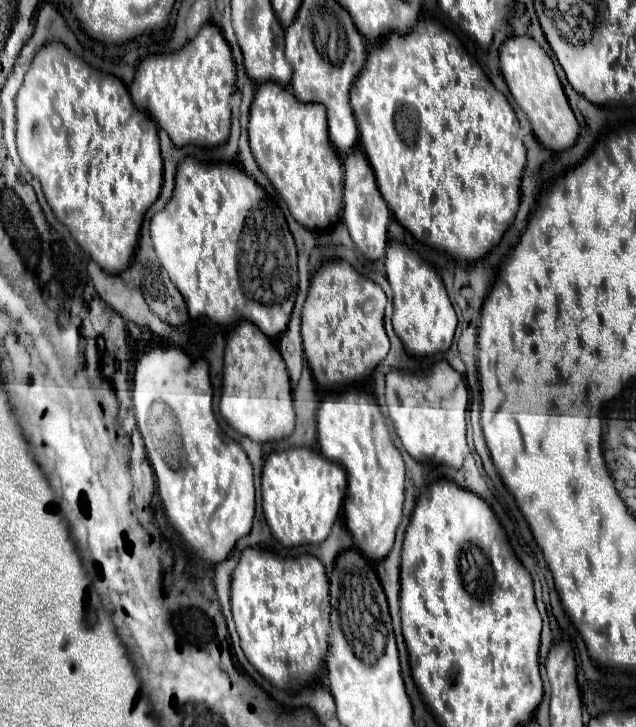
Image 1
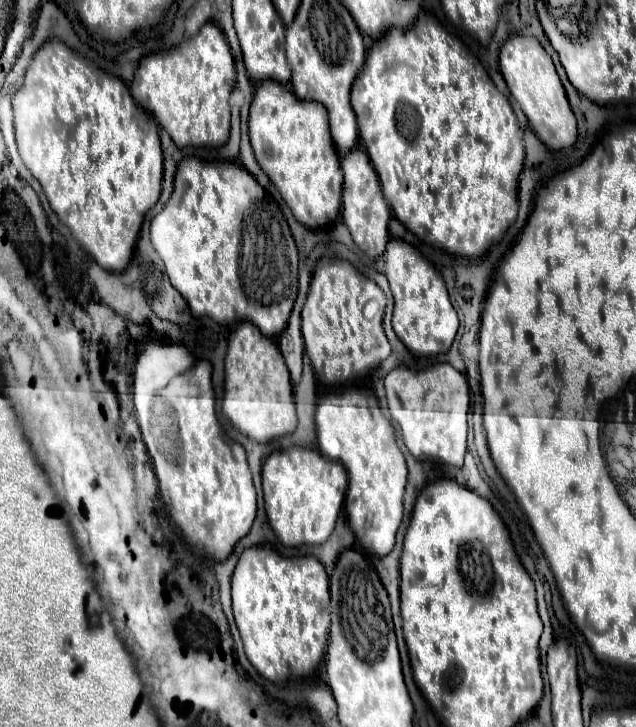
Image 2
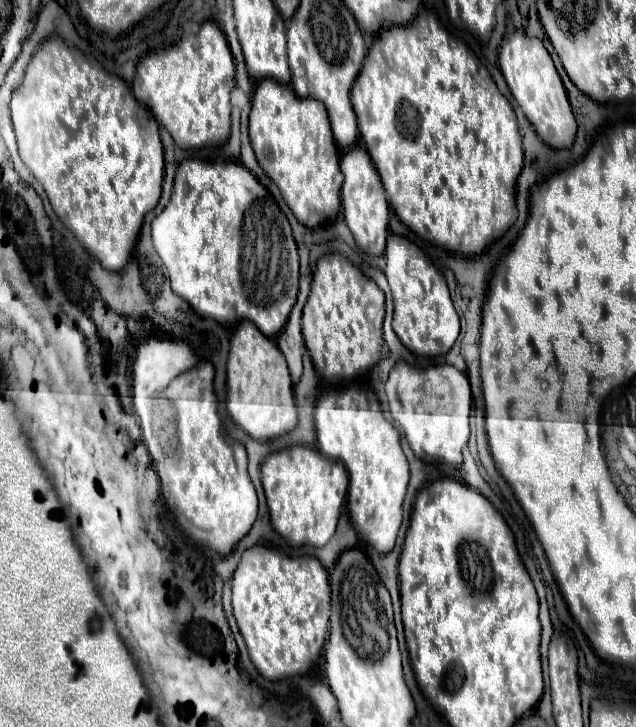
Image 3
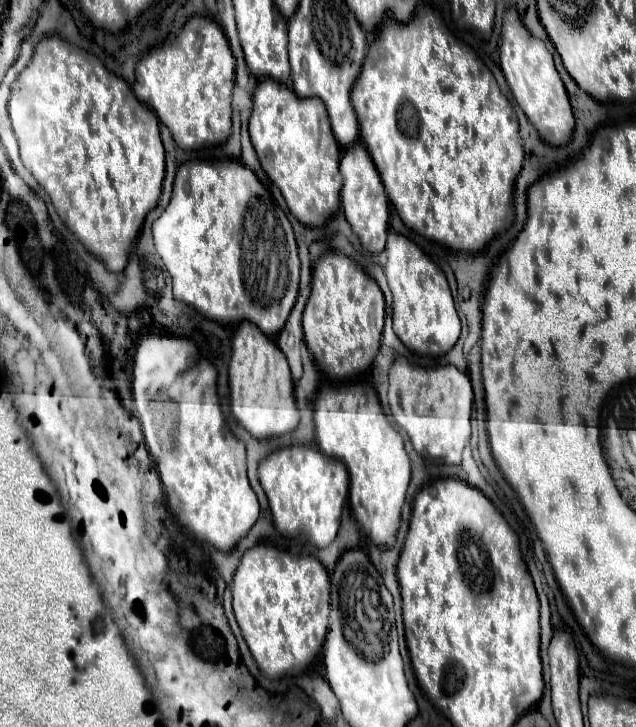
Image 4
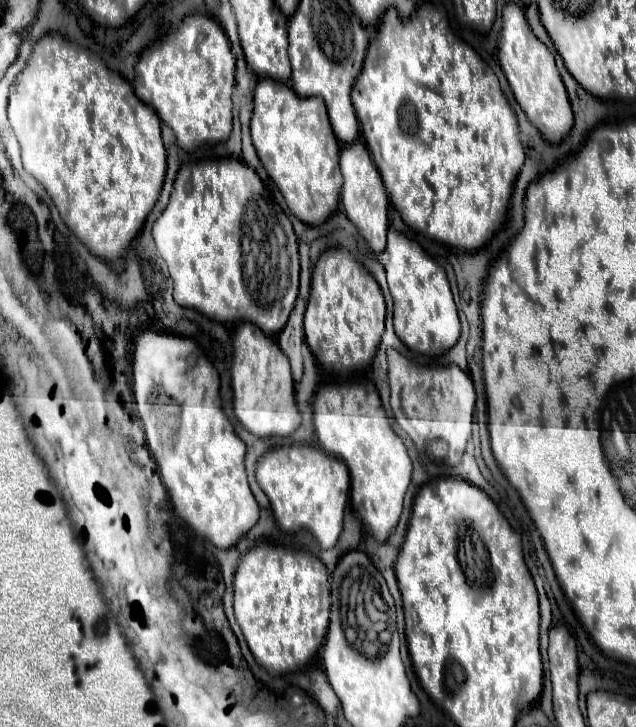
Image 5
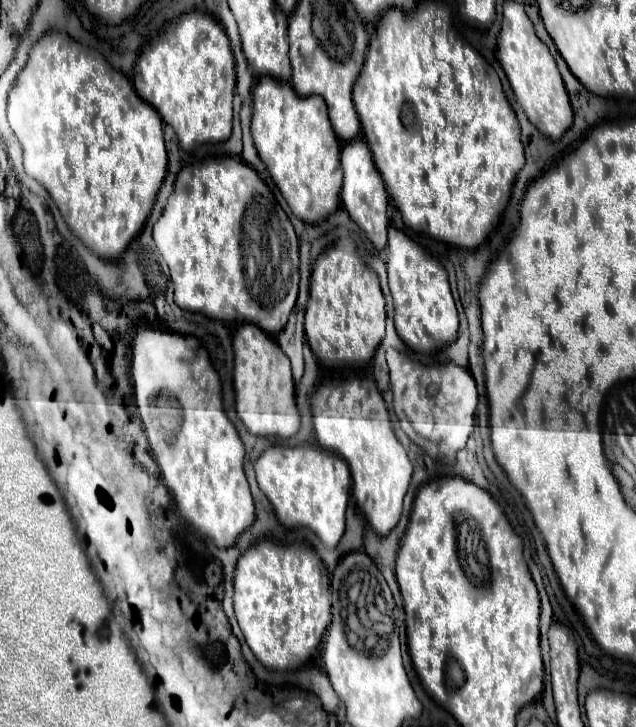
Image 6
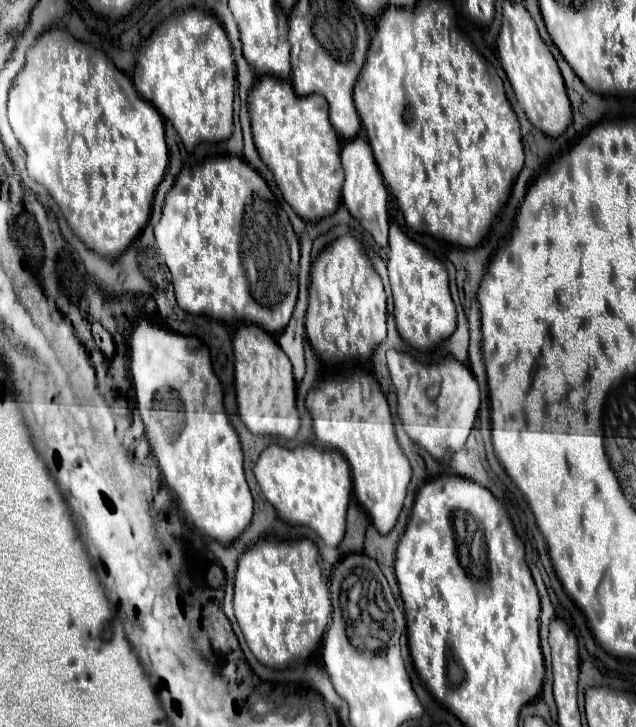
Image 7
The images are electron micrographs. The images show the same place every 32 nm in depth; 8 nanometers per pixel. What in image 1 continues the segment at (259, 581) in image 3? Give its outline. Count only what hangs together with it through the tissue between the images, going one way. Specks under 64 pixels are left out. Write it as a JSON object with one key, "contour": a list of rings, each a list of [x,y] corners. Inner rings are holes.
{"contour":[[[248,548],[242,552],[242,558],[232,574],[232,616],[240,636],[240,646],[248,662],[270,680],[272,686],[298,692],[304,684],[320,676],[326,652],[328,652],[328,634],[330,634],[330,596],[328,596],[328,576],[322,562],[306,554],[304,558],[280,558],[272,552]]]}

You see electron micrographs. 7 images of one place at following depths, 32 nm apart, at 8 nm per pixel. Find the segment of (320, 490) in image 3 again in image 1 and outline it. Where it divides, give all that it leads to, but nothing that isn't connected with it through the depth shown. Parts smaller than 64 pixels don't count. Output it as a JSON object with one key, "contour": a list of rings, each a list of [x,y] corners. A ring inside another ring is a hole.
{"contour":[[[310,448],[272,452],[262,468],[264,518],[282,546],[320,544],[330,534],[346,494],[346,472],[332,460]]]}

